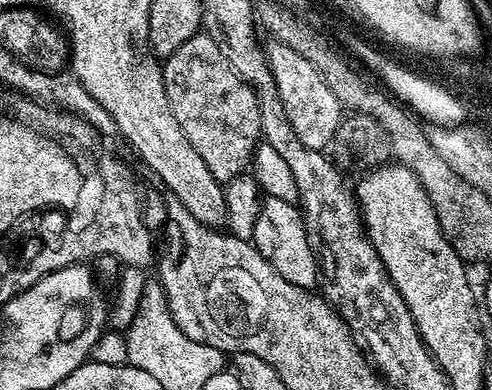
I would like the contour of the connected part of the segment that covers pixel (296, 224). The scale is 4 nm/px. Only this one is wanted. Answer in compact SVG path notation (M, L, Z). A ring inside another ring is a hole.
M265 197L260 203L252 242L256 251L275 268L278 276L282 276L282 280L291 286L315 287L316 278L318 282L318 254L315 249L312 251L313 243L297 203Z

